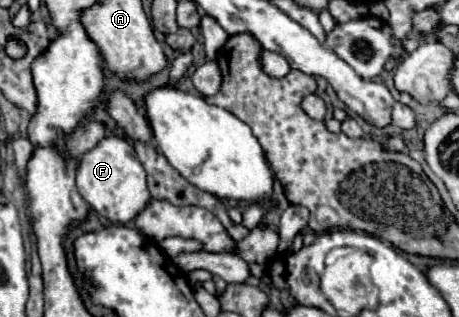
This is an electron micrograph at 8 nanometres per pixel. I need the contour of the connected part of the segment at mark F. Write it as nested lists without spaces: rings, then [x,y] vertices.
[[[117,136],[103,138],[93,150],[81,156],[81,164],[77,168],[77,190],[97,214],[105,216],[113,224],[131,222],[151,200],[145,168],[137,160],[133,144]]]

